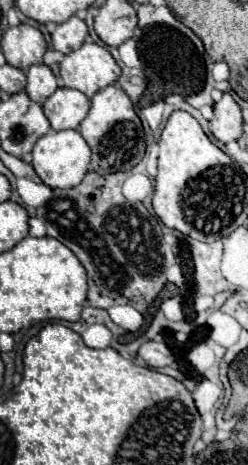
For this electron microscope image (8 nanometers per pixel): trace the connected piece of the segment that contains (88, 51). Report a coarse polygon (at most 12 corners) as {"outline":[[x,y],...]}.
{"outline":[[86,42],[60,62],[60,78],[92,98],[122,70],[108,48]]}

